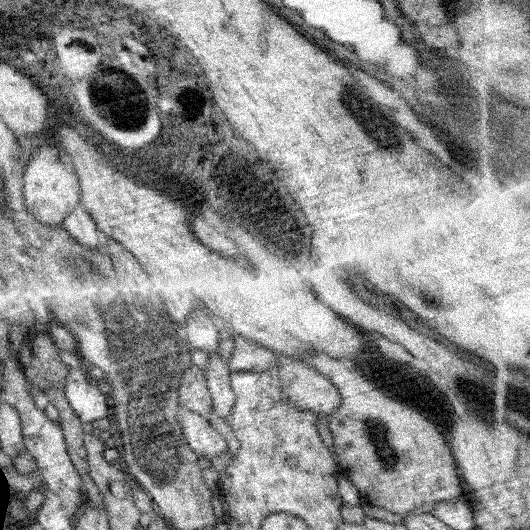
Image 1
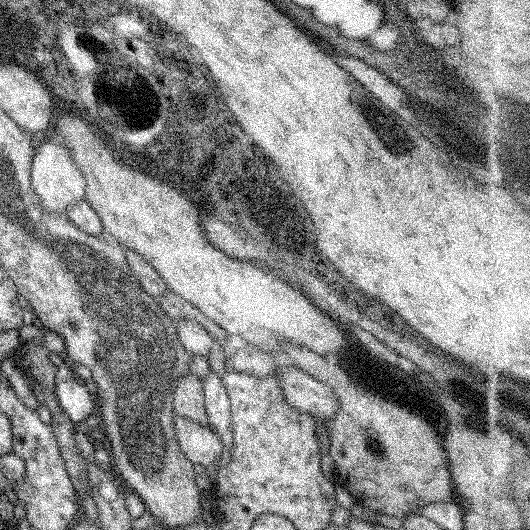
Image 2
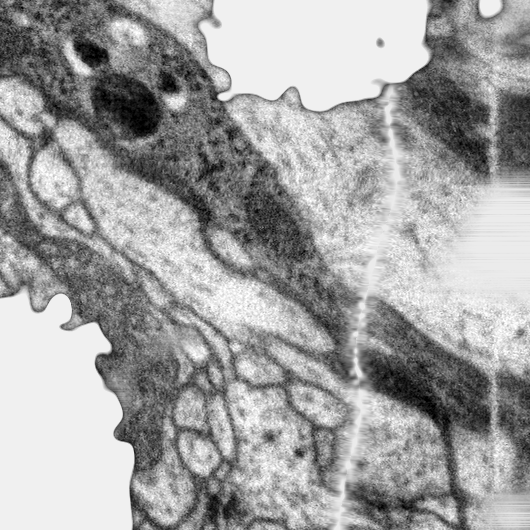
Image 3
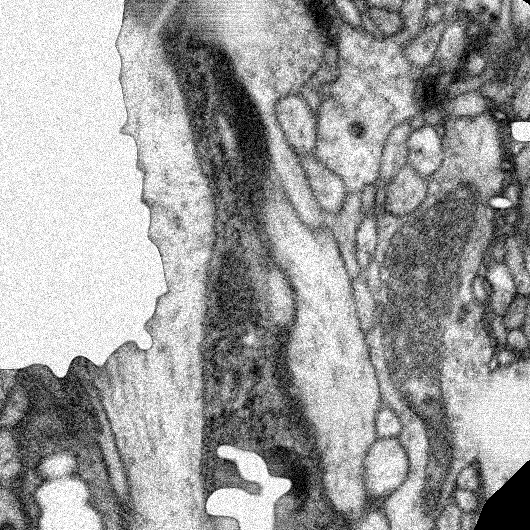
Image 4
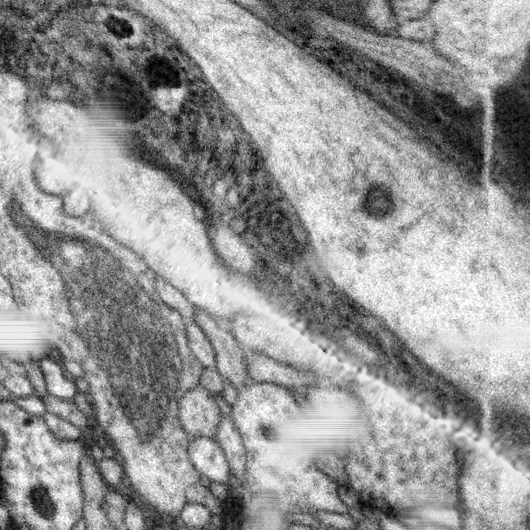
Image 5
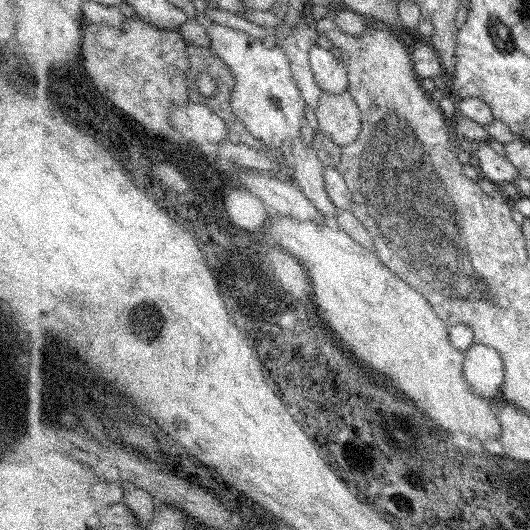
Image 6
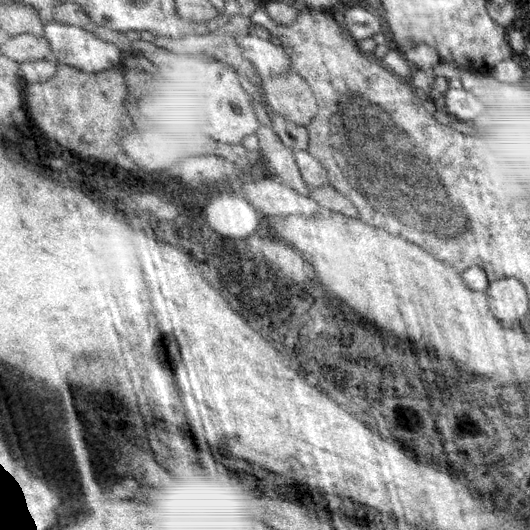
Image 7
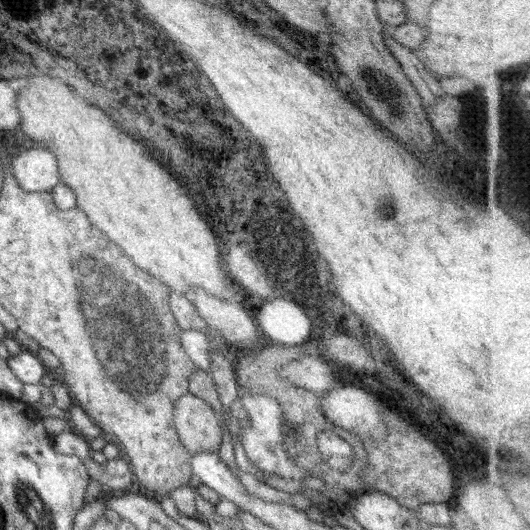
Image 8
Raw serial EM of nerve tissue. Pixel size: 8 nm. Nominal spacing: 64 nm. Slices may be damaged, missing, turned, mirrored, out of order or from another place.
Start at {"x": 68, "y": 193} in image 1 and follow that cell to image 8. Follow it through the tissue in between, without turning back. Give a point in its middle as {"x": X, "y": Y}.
{"x": 36, "y": 170}

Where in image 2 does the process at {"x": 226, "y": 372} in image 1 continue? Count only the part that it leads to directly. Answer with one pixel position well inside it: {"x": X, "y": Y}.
{"x": 218, "y": 404}

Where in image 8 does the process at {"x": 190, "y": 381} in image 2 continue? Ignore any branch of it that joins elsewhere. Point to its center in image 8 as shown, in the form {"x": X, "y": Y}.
{"x": 199, "y": 426}

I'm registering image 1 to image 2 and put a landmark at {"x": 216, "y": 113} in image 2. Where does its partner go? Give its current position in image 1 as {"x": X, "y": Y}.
{"x": 208, "y": 115}

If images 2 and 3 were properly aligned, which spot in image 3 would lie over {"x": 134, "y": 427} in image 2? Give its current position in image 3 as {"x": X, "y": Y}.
{"x": 133, "y": 434}

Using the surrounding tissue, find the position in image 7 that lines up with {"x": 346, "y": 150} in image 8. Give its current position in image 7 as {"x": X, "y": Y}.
{"x": 217, "y": 397}

